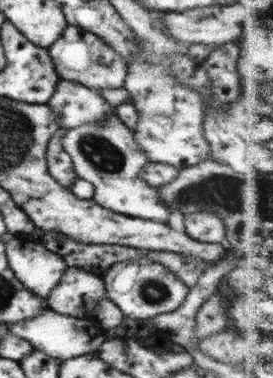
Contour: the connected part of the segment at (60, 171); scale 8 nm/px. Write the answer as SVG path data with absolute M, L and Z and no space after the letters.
M60 127L48 144L47 162L48 170L56 182L71 187L74 181L78 180L74 172L74 165L71 157L64 151L63 139L67 128Z

